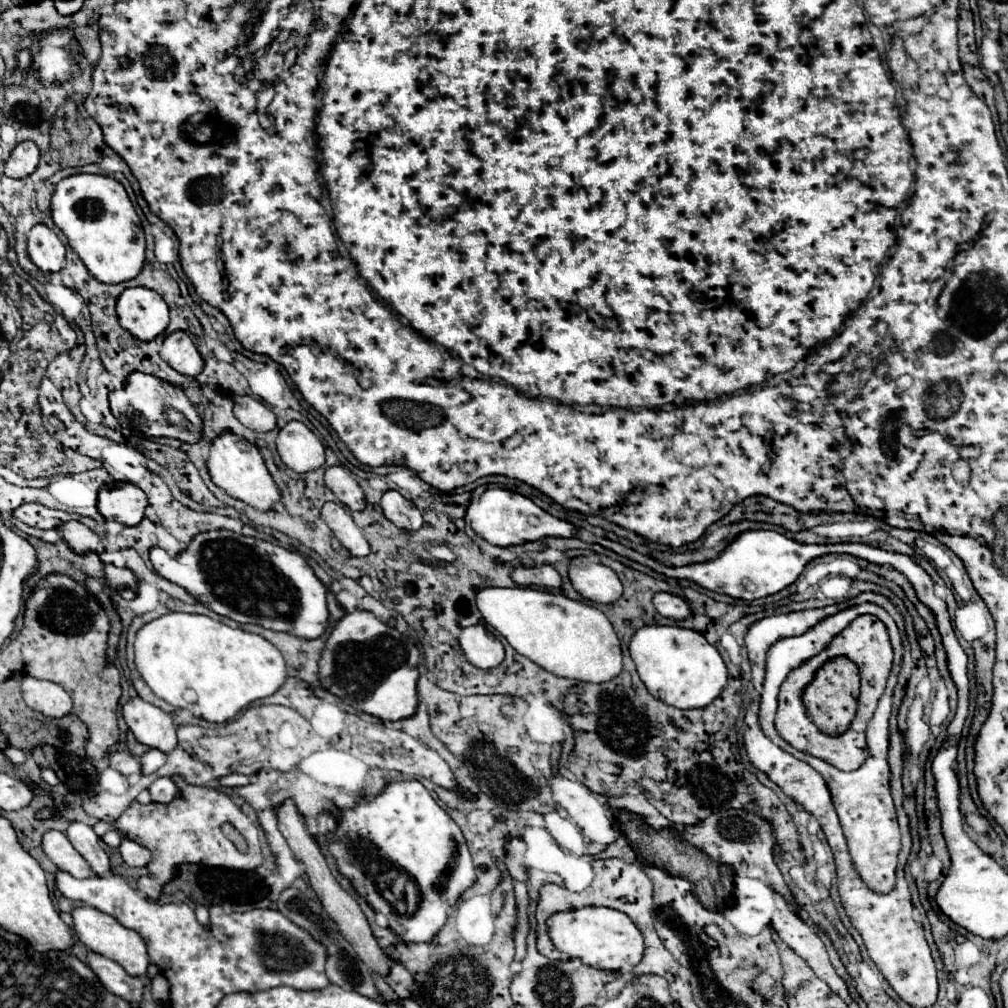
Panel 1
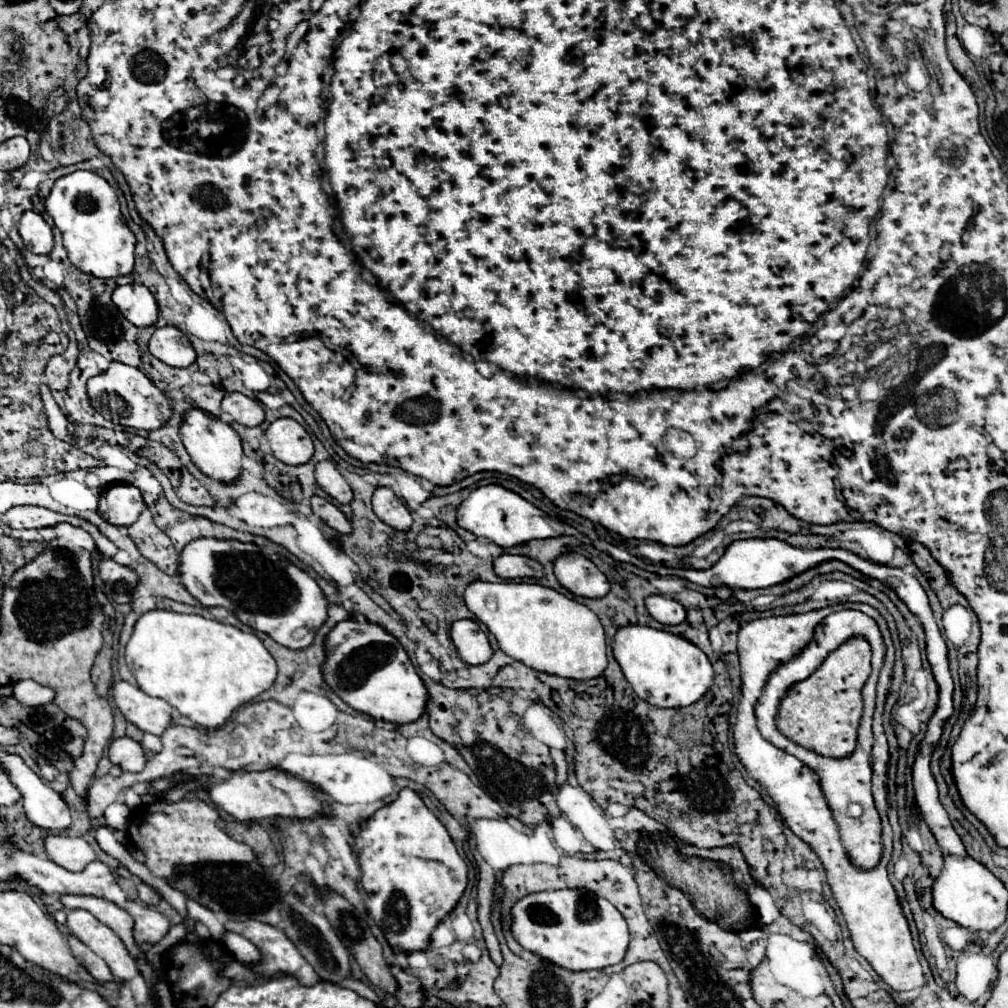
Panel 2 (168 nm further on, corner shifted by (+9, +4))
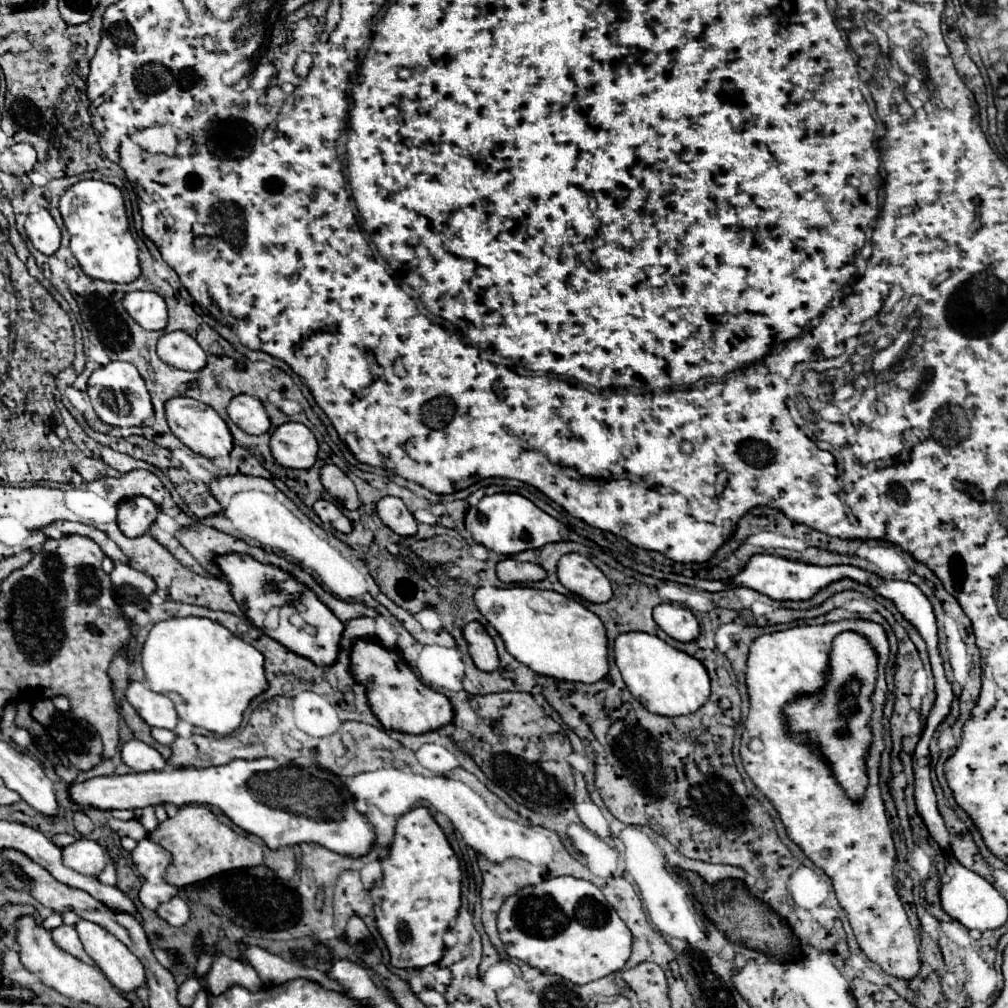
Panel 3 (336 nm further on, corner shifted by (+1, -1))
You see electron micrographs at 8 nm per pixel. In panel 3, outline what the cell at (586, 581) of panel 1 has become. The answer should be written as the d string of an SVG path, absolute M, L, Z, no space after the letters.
M564 554L560 558L558 580L566 590L588 602L608 602L612 598L610 580L582 554Z

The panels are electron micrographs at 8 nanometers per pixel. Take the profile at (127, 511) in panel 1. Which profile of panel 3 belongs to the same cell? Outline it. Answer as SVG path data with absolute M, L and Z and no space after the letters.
M134 496L118 506L118 526L128 538L142 536L154 522L158 508L144 496Z

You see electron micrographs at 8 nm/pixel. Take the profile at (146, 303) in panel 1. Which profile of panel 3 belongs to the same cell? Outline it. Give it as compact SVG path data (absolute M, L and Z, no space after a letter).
M128 292L122 300L126 312L146 330L164 330L168 322L166 302L156 292Z

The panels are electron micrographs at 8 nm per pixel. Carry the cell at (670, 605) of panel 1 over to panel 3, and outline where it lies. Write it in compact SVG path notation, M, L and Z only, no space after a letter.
M658 604L654 608L654 620L668 636L680 642L690 642L700 634L700 624L696 616L684 606Z

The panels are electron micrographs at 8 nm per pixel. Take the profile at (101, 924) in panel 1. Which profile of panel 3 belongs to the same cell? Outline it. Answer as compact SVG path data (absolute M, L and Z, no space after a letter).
M80 920L76 932L88 956L120 992L132 992L146 984L144 966L114 934L88 920Z

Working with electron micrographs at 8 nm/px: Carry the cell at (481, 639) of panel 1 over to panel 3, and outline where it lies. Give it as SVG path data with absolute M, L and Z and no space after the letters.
M470 622L464 626L464 638L468 642L468 652L474 664L484 672L494 672L498 668L498 654L494 640L484 630L480 622Z

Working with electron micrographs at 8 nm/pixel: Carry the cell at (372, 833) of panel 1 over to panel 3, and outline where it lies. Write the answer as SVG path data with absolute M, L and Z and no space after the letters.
M418 806L404 816L398 818L396 828L394 828L394 840L392 840L392 850L394 852L406 852L406 880L400 882L402 886L394 888L390 896L382 898L380 908L382 912L378 914L378 930L390 950L390 962L396 968L422 968L428 964L436 964L442 954L444 954L444 942L442 936L448 930L450 920L458 916L460 910L460 886L462 886L462 870L460 870L460 860L456 858L452 846L448 844L446 834L440 830L436 820L432 818L430 810L424 806Z

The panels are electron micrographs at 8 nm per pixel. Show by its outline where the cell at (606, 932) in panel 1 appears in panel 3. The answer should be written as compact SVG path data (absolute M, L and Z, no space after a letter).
M560 876L536 886L526 886L508 898L498 914L498 930L508 956L524 960L546 974L558 974L574 984L588 984L622 970L632 950L632 932L608 904L602 890L592 882L584 882L572 876Z

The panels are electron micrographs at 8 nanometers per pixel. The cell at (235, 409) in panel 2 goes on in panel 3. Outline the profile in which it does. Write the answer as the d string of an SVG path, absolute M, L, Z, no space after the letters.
M234 396L228 406L230 420L240 426L246 434L264 434L270 428L270 418L262 402L254 396Z

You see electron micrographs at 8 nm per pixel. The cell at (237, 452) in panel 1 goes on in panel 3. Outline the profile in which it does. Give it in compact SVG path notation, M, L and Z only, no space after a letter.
M172 398L166 402L166 420L170 424L170 430L174 432L174 436L186 444L190 450L194 450L196 454L216 460L222 454L230 454L234 448L234 438L226 426L226 422L216 414L216 410L212 410L210 406L206 406L204 402L198 402L194 398Z

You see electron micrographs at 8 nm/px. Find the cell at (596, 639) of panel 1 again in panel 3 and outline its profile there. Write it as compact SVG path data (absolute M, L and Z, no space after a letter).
M526 586L478 588L476 608L496 628L506 650L536 674L592 684L608 674L608 638L602 620L580 602L552 590Z

